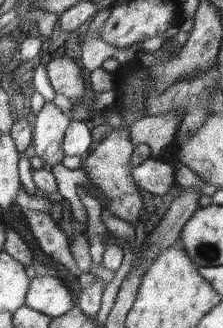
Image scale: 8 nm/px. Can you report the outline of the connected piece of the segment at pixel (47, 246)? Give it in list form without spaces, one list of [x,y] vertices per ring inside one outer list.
[[[23,209],[23,213],[40,249],[62,263],[72,274],[79,276],[81,271],[77,269],[69,244],[63,239],[61,229],[53,226],[50,215],[30,209]]]

